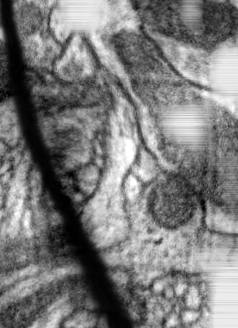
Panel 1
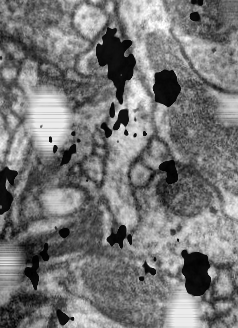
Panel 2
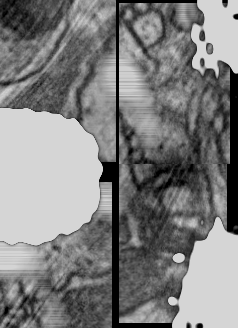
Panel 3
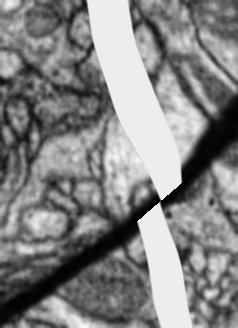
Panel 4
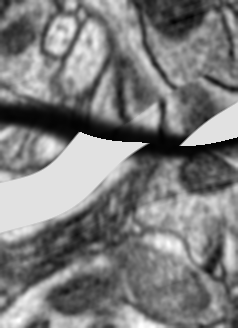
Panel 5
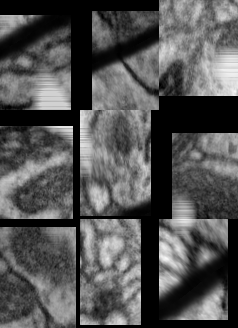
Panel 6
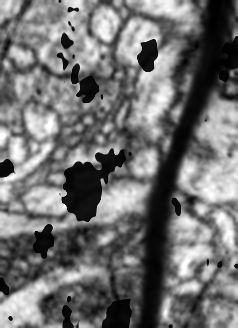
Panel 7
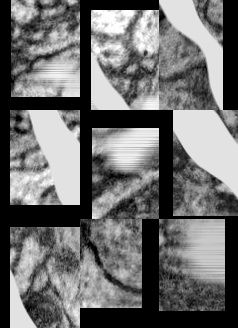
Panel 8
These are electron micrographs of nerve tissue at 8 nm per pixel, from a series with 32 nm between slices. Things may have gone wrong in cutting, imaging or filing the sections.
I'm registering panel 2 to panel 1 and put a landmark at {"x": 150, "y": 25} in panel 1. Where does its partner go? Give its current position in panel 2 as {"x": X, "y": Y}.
{"x": 178, "y": 27}

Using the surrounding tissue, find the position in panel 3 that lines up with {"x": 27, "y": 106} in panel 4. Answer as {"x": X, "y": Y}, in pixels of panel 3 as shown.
{"x": 199, "y": 99}

